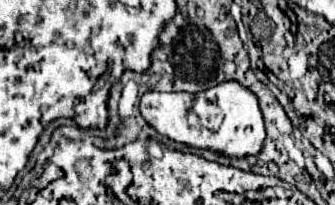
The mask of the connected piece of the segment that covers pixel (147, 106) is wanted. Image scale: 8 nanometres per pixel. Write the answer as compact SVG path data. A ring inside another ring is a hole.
M226 81L202 93L144 93L140 113L160 135L196 149L208 149L226 157L242 159L258 155L264 147L266 129L256 95L240 83Z

